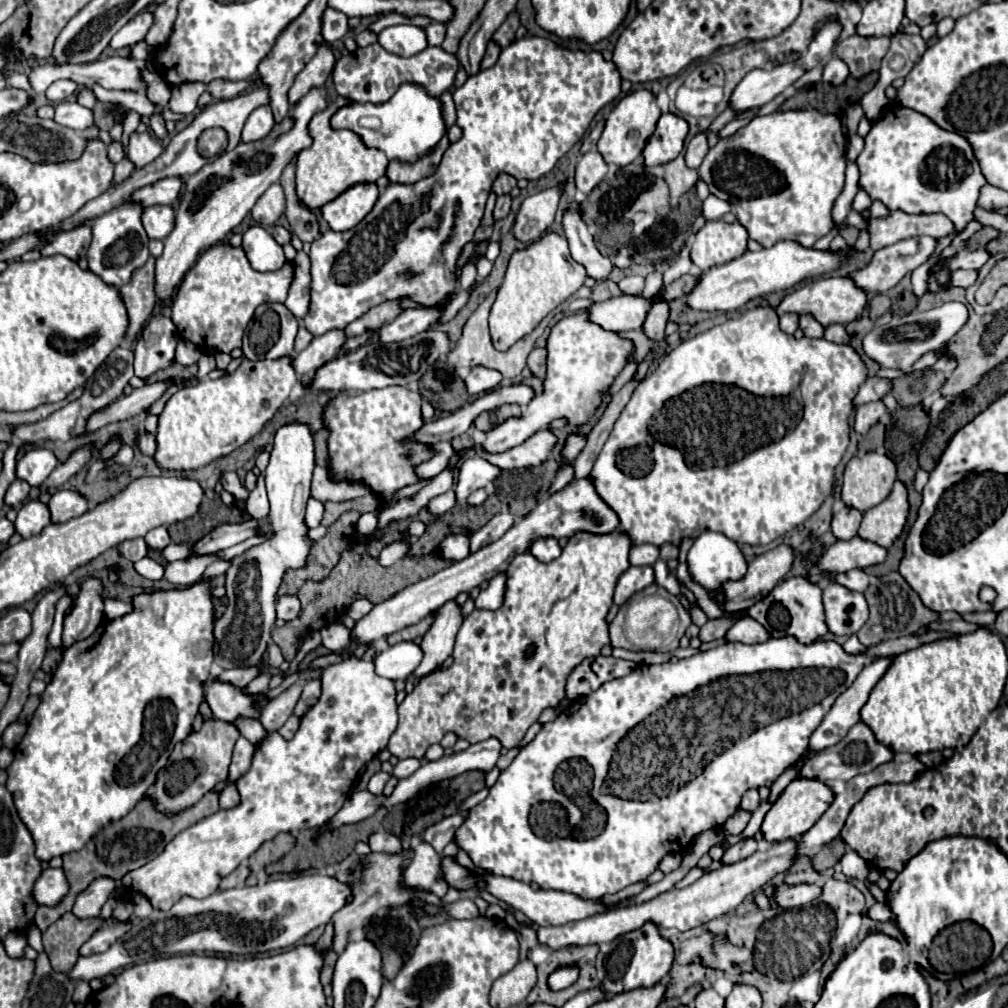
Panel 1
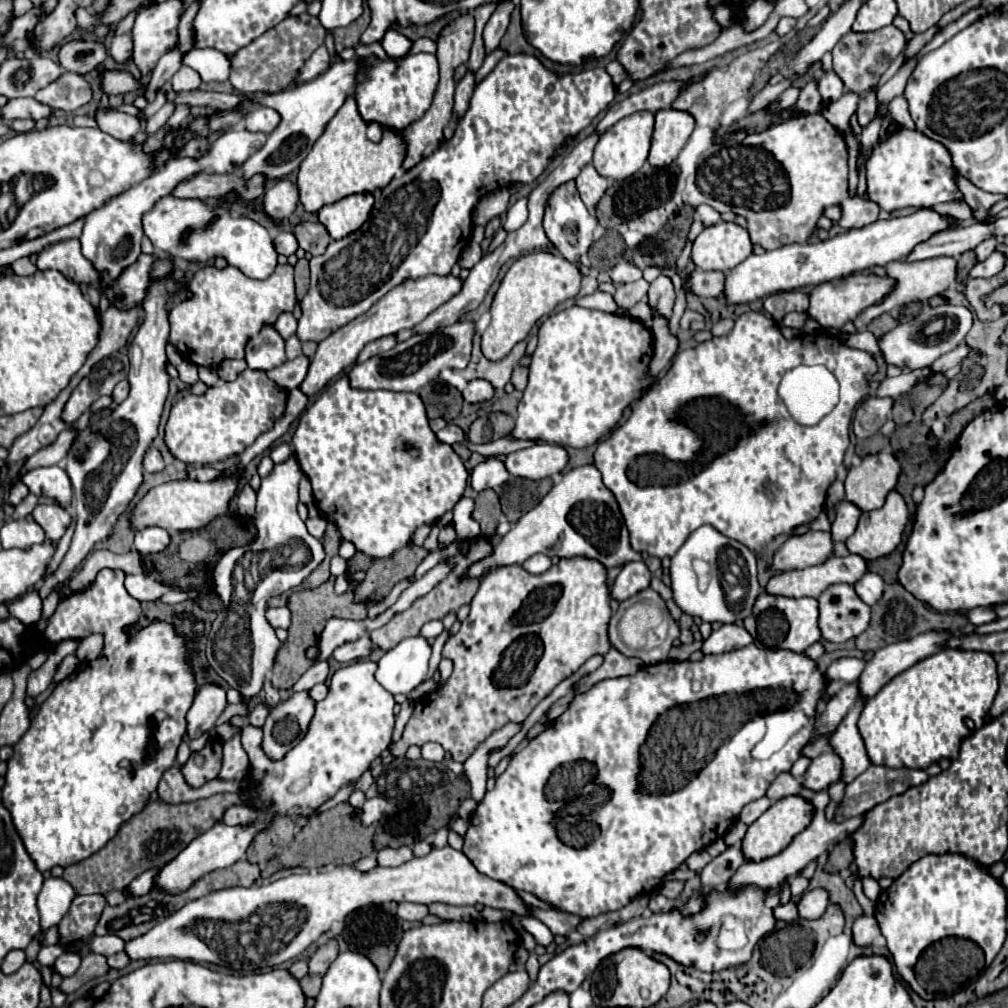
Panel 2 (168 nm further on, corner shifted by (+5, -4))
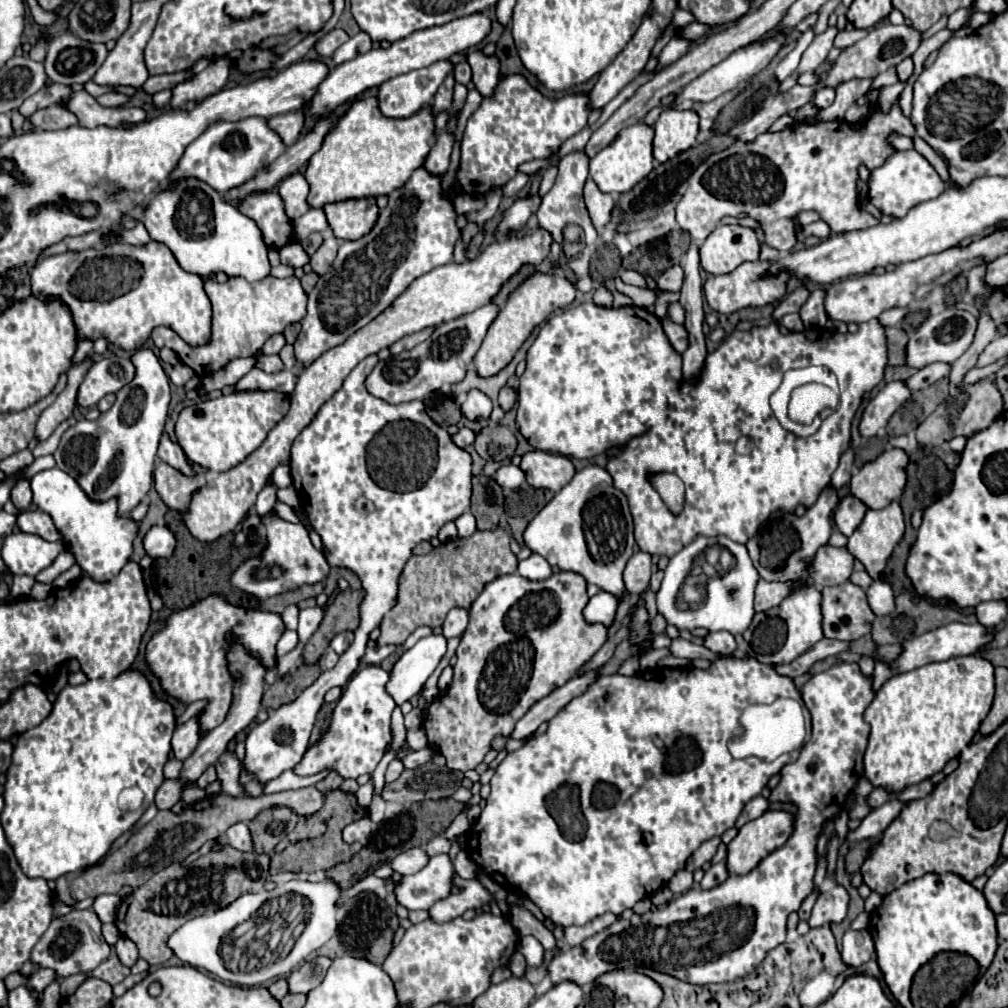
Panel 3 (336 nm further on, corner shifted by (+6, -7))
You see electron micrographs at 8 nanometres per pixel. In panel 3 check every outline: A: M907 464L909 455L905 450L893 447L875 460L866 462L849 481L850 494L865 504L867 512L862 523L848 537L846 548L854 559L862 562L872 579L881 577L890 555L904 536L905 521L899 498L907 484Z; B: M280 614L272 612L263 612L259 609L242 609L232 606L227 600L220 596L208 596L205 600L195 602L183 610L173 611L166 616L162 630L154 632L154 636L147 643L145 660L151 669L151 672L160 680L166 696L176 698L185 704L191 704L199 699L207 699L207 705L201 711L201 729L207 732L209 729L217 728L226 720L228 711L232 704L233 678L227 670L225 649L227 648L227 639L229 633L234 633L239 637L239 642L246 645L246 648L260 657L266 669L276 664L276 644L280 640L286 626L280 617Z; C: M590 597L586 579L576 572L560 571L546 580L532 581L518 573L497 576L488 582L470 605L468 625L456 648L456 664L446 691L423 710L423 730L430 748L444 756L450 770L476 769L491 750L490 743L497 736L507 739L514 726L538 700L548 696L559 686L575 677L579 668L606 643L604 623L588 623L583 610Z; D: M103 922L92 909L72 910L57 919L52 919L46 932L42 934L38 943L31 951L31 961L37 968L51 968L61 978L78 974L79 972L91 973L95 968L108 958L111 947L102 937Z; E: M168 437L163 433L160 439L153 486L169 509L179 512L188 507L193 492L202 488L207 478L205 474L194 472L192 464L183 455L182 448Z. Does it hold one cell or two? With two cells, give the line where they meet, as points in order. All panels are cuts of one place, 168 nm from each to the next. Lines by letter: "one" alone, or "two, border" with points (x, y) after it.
A: two, border (898, 499), (890, 501), (884, 507), (867, 509)
B: one
C: one
D: one
E: two, border (158, 460), (165, 461), (185, 475), (190, 476), (197, 473)

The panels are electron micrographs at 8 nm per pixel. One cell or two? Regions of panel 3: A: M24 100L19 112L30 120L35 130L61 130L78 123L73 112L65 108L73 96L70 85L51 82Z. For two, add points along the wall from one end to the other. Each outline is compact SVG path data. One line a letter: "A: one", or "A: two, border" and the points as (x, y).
A: two, border (64, 106), (62, 104), (48, 105), (39, 108), (26, 117)

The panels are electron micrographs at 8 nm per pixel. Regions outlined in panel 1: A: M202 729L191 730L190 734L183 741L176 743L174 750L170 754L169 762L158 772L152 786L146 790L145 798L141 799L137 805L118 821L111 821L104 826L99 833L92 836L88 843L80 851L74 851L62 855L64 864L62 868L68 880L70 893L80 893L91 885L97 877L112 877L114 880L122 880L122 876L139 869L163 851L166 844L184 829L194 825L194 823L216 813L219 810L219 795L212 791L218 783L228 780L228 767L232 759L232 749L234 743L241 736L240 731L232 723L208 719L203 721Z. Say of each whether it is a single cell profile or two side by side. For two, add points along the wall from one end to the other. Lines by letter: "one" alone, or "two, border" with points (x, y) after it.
A: two, border (211, 790), (194, 804), (171, 817), (159, 812), (145, 798)

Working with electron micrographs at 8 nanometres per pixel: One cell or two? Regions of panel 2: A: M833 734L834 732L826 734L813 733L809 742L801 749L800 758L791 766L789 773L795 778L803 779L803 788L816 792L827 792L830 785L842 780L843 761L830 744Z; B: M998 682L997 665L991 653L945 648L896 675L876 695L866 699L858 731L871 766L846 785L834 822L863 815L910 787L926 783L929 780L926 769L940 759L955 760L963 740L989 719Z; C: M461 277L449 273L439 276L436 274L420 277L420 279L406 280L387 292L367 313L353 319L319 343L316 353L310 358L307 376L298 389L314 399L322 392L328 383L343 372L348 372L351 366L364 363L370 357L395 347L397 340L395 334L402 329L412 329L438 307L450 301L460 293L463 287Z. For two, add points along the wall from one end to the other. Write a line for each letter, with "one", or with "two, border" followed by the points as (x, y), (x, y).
A: two, border (800, 755), (803, 754), (810, 760), (802, 777)
B: two, border (871, 764), (881, 764), (892, 768), (906, 766), (925, 770)
C: two, border (394, 336), (392, 334), (381, 336), (369, 342), (358, 353), (354, 363)

